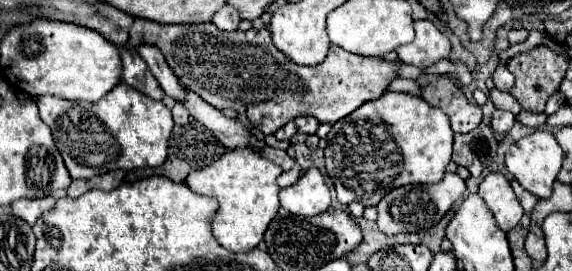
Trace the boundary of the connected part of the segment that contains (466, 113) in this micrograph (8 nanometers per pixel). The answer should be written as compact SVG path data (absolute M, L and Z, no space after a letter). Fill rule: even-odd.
M440 76L430 84L422 86L422 98L440 108L452 122L452 130L456 134L468 134L482 122L482 110L476 104L470 104L456 82L448 76Z

